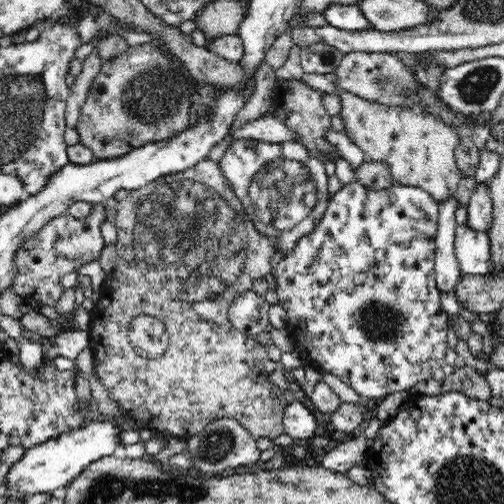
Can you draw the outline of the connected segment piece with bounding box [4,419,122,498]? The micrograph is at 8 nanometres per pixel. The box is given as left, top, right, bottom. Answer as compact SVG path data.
M96 419L87 425L63 432L56 438L50 438L38 446L26 449L22 458L9 469L5 477L6 498L10 495L26 498L28 495L61 491L61 488L68 486L80 472L86 470L88 464L104 456L112 456L116 446L119 445L121 431L118 425L110 421Z

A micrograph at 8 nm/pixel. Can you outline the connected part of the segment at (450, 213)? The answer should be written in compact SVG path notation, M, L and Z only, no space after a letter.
M455 197L438 202L438 222L435 236L435 278L437 288L441 292L450 292L464 276L455 257L454 239L456 236L456 220L454 212L458 209Z

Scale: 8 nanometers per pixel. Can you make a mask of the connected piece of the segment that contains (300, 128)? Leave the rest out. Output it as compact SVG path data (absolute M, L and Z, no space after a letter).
M287 80L287 81L276 81L274 86L274 94L272 104L269 107L268 115L278 114L278 108L284 110L284 118L281 121L292 131L295 132L297 140L302 143L307 149L315 150L323 156L325 162L335 162L340 156L341 152L338 147L334 146L328 138L326 138L326 132L332 129L330 124L331 116L324 108L322 103L322 97L325 95L320 90L314 90L301 80Z

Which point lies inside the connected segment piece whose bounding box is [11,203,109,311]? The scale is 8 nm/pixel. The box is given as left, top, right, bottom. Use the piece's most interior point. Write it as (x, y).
(64, 243)

